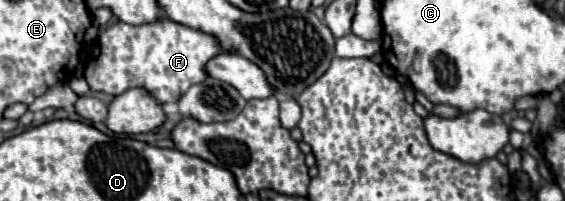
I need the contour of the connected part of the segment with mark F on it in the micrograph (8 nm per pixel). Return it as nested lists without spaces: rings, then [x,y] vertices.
[[[167,17],[145,25],[127,25],[117,21],[99,33],[91,47],[83,77],[91,91],[103,91],[109,95],[121,95],[129,87],[145,87],[157,103],[163,105],[179,101],[191,85],[205,81],[209,77],[205,65],[221,53],[235,51],[225,51],[217,37],[179,25]]]

